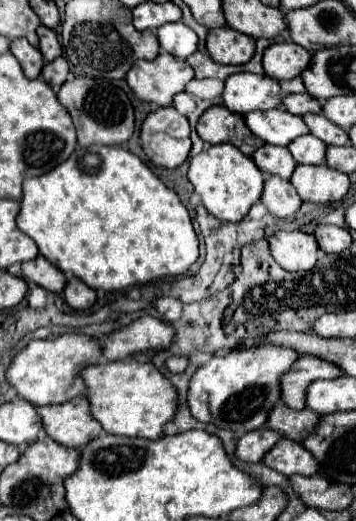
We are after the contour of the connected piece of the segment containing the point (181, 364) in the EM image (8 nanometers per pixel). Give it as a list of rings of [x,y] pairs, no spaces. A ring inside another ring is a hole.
[[[168,357],[164,365],[170,373],[182,373],[188,367],[188,359],[186,357]]]

